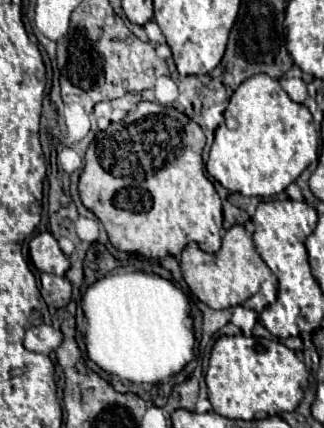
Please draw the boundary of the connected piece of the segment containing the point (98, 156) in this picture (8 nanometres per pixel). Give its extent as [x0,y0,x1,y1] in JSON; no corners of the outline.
[78,101,222,259]

